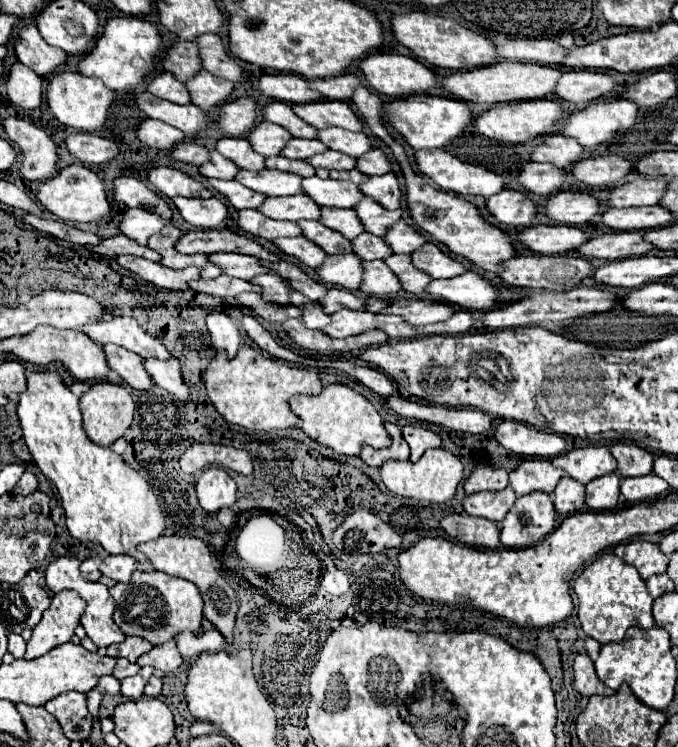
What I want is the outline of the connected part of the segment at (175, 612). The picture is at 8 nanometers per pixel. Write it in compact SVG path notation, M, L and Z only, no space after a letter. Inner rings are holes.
M136 570L134 578L128 584L120 582L112 586L110 596L116 600L114 622L128 636L122 644L118 644L118 656L128 658L130 662L136 662L142 654L146 654L152 648L152 644L154 646L164 644L176 638L180 632L186 632L186 630L192 634L202 632L202 620L204 620L202 594L196 588L196 584L186 582L182 578L174 578L156 570L152 572ZM136 636L144 640L138 640Z

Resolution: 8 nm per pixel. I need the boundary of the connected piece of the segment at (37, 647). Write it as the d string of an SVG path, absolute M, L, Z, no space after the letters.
M62 590L54 594L50 608L42 614L42 620L32 632L24 658L38 658L46 650L68 642L74 636L76 626L80 624L84 608L86 600L82 600L74 590Z

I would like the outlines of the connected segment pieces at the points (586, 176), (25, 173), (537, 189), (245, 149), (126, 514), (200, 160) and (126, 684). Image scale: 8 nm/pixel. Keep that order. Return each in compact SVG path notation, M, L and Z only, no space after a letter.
M608 154L600 158L580 160L572 166L572 174L576 176L576 180L588 186L614 186L624 176L628 176L632 168L634 166L630 164L630 160L618 154Z
M4 118L2 126L12 142L20 148L20 174L26 180L50 180L56 174L58 146L52 138L24 118Z
M528 162L520 170L520 184L540 196L550 196L562 190L566 184L568 172L562 168L556 168L552 164L540 164L540 162Z
M222 138L218 140L216 144L216 150L232 160L234 164L238 164L240 168L246 168L246 170L254 170L254 172L260 172L264 170L264 156L254 152L254 148L250 146L250 142L246 138Z
M58 366L28 374L28 390L20 394L18 418L26 446L40 472L56 484L62 496L66 526L78 540L98 542L108 554L126 554L146 562L136 544L158 538L164 532L164 516L148 482L128 468L120 454L96 446L82 430L78 396L64 384Z
M184 142L176 150L172 150L172 158L202 166L202 164L206 164L210 160L210 150L206 146L196 144L196 142L188 142L188 144Z
M144 666L144 668L140 668L140 672L136 674L136 676L132 676L132 678L124 678L122 680L122 690L120 690L120 694L122 696L126 696L126 698L130 698L130 700L138 700L138 698L142 698L144 696L144 686L146 686L146 682L148 682L148 678L154 674L154 670L150 668L150 666Z

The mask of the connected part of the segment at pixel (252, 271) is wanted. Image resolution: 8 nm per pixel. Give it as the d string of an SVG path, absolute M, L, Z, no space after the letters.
M214 254L214 256L210 256L210 260L214 264L218 264L224 270L224 274L234 276L234 278L244 278L244 280L252 280L258 274L272 272L270 268L262 266L256 256L244 256L244 254Z

